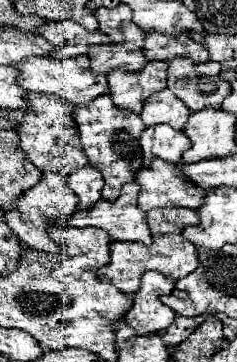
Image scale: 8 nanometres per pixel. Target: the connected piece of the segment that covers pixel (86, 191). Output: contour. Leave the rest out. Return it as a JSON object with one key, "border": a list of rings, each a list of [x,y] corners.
{"border":[[[88,163],[86,167],[76,169],[68,177],[68,185],[78,195],[78,207],[86,209],[86,207],[92,207],[100,199],[104,179],[102,179],[102,173],[94,165]]]}

